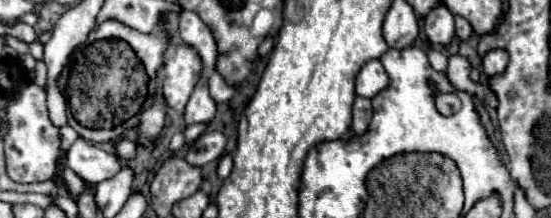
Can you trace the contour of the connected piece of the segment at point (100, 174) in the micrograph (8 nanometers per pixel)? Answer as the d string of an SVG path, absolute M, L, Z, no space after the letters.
M77 138L75 144L67 152L67 168L71 168L79 178L91 184L99 184L111 176L115 176L121 168L119 160L113 154L89 144L83 138Z

